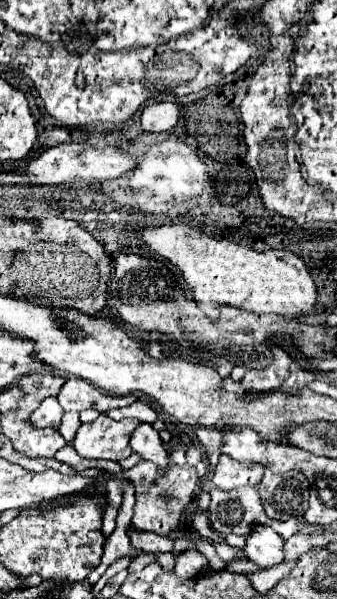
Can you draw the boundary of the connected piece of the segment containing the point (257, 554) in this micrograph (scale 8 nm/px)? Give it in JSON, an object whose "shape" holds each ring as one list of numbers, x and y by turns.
{"shape":[[256,525,256,529,252,529,252,533,246,537,244,553,260,567,274,567,284,559,282,545,284,539,274,529,266,525]]}

